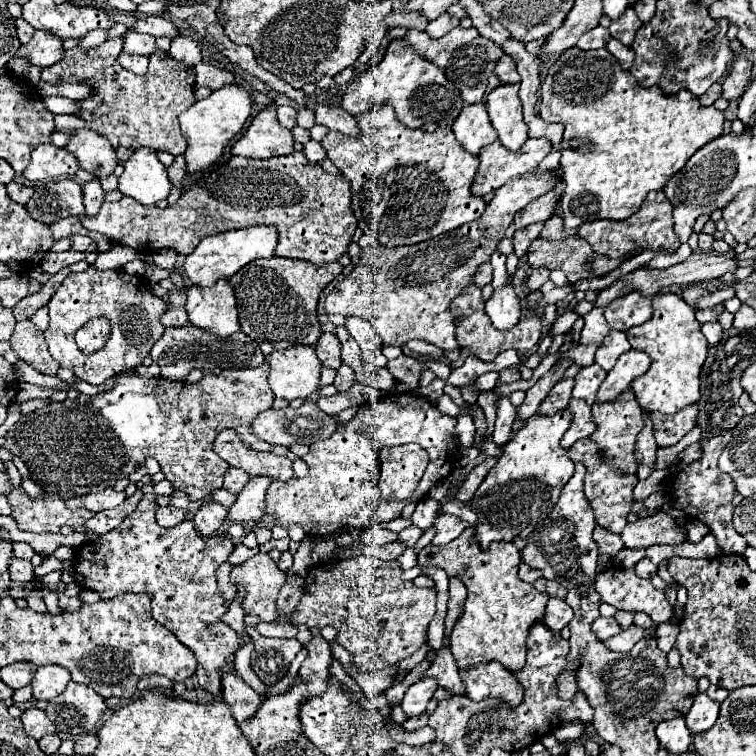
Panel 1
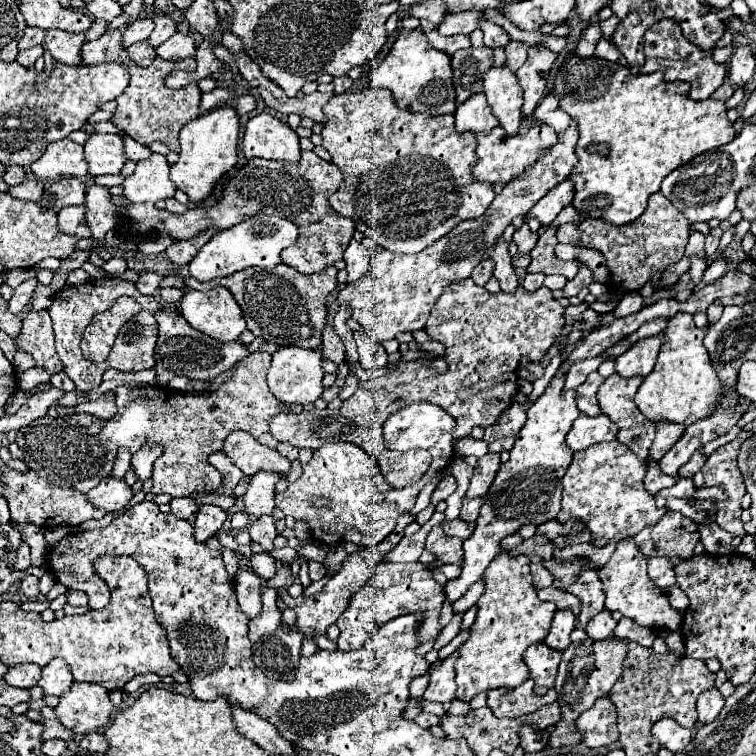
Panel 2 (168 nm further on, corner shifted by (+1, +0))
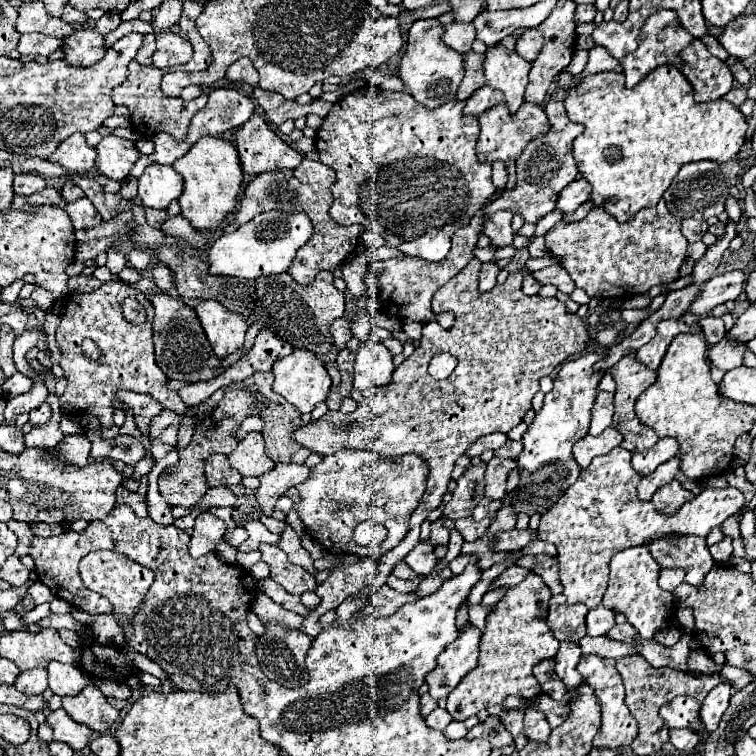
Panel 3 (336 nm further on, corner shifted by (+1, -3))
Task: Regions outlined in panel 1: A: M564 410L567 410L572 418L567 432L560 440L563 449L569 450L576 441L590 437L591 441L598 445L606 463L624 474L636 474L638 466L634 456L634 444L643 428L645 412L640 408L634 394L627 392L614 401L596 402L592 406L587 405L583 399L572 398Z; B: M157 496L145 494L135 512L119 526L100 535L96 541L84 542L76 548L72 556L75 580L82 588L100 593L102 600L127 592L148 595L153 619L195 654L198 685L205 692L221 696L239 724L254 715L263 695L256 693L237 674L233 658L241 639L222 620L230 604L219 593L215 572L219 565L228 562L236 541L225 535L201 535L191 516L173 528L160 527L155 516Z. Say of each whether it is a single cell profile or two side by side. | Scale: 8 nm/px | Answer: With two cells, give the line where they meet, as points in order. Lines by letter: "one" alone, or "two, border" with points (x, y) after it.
A: two, border (591, 406), (591, 420), (595, 427), (590, 436)
B: two, border (232, 659), (220, 670), (220, 695)

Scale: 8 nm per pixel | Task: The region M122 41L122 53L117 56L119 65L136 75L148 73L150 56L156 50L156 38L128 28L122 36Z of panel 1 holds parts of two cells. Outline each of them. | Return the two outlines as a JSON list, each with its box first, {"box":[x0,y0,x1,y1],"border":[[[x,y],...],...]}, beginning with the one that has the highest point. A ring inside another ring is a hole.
[{"box":[122,28,156,56],"border":[[[128,28],[122,36],[122,52],[130,55],[152,56],[155,52],[156,38]]]},{"box":[117,52,150,75],"border":[[[123,52],[117,56],[119,65],[136,75],[148,73],[149,60],[150,56],[130,55]]]}]

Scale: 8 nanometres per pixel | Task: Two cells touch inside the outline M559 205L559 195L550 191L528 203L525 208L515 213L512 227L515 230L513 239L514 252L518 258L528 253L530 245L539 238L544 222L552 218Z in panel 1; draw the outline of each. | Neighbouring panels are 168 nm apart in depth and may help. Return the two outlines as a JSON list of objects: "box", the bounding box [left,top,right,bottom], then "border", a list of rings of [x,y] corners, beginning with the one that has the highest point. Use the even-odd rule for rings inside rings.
[{"box":[512,191,559,230],"border":[[[550,191],[528,203],[525,208],[515,213],[512,227],[516,230],[523,229],[533,223],[545,222],[552,218],[552,214],[559,205],[559,195]]]},{"box":[513,222,544,258],"border":[[[544,222],[533,223],[523,229],[515,230],[513,239],[514,252],[518,258],[525,256],[528,253],[530,245],[539,238],[539,235],[544,227]]]}]

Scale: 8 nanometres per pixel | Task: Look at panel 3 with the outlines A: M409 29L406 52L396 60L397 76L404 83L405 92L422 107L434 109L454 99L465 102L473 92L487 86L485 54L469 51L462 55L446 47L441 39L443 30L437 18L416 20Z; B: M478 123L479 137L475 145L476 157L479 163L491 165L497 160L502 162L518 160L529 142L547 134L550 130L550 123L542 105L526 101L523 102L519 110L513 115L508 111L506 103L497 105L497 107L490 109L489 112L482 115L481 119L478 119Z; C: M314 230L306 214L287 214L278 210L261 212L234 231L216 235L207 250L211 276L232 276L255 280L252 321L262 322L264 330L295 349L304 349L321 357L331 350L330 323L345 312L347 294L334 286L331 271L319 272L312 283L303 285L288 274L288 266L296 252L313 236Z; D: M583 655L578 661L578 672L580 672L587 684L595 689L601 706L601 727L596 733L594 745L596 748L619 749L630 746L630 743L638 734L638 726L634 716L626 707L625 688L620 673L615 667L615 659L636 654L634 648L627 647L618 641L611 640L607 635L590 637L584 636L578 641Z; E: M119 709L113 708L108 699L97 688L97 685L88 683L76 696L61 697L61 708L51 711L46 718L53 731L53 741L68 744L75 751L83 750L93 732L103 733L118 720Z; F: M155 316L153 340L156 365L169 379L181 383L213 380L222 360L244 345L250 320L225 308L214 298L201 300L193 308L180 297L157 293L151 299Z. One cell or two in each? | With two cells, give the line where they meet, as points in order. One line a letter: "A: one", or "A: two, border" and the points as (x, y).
A: two, border (463, 55), (462, 65), (464, 72), (456, 90), (456, 98)
B: one
C: two, border (286, 272), (260, 275), (254, 279)
D: two, border (583, 655), (595, 654), (604, 658), (614, 659)
E: two, border (61, 708), (75, 721), (86, 725), (92, 732)
F: two, border (193, 308), (211, 349), (222, 359)

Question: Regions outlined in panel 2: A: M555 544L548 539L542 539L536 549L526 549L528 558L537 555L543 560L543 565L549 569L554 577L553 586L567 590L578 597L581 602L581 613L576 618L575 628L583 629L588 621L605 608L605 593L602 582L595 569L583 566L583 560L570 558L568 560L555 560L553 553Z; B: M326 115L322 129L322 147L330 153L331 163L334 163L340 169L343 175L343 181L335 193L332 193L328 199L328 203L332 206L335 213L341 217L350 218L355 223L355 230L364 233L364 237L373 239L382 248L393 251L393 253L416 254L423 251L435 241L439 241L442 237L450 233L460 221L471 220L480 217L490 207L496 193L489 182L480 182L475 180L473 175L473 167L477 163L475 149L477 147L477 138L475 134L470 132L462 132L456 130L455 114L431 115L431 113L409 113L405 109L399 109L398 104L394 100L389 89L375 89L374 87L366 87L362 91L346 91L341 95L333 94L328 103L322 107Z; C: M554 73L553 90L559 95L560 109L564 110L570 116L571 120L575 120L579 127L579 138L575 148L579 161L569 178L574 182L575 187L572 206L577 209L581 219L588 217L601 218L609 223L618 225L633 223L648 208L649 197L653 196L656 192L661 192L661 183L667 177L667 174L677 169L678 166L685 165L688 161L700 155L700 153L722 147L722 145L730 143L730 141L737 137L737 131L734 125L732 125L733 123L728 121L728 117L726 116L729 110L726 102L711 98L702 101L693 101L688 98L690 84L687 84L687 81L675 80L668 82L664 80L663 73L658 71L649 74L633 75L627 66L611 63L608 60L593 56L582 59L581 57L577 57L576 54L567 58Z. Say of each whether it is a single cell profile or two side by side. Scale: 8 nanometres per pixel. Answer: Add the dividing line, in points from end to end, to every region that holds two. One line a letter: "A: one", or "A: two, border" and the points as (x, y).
A: one
B: one
C: one

